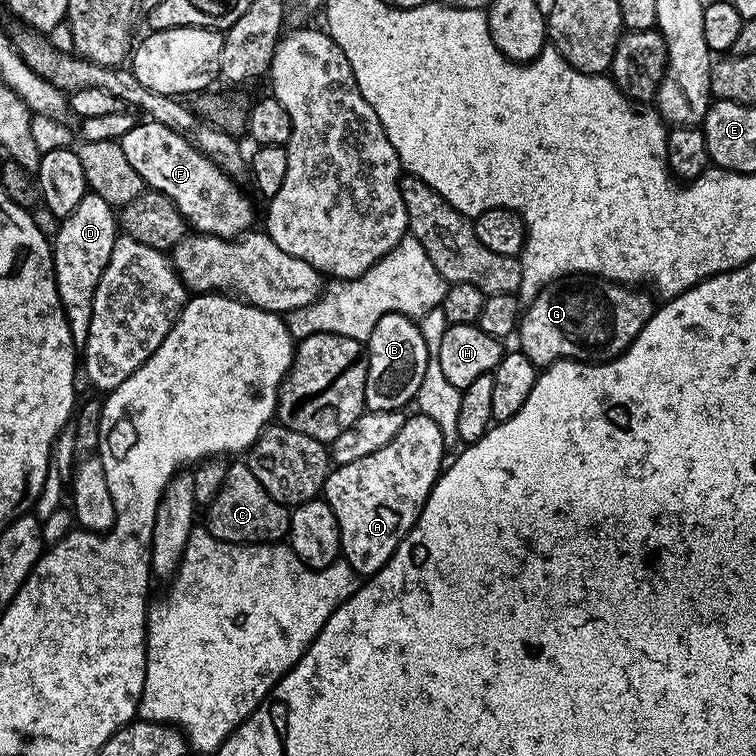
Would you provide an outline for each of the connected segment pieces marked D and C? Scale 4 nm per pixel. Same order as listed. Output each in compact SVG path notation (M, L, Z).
M88 191L82 202L74 206L72 213L59 221L60 229L56 232L56 240L54 236L52 261L56 271L58 298L64 307L70 334L77 346L84 345L90 330L94 290L98 290L102 270L106 270L106 262L110 262L110 250L114 250L118 235L117 213L117 209L108 204L106 198L98 198L98 194Z
M244 462L229 463L226 482L222 482L222 490L218 490L211 504L207 505L206 512L208 533L231 544L274 544L283 541L288 534L289 509L262 490L262 482L254 478Z

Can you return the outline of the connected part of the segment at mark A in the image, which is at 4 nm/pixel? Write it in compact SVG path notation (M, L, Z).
M413 414L405 419L402 430L398 430L398 434L394 434L394 438L386 442L382 450L374 450L374 454L366 454L366 458L358 458L358 462L341 464L329 471L324 479L322 498L328 503L330 510L334 510L334 518L338 518L343 559L361 577L375 576L382 566L386 566L404 535L416 524L426 498L432 493L432 487L441 474L445 463L444 451L446 445L442 430L438 430L431 418Z

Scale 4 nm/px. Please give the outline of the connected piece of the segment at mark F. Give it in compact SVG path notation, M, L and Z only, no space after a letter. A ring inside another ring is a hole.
M137 122L120 141L122 154L138 170L149 189L170 198L184 216L189 229L227 240L244 235L253 227L252 200L213 160L197 150L182 134L155 122Z

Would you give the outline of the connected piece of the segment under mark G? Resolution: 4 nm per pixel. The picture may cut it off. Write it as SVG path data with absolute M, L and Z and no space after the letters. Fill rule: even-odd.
M566 276L559 280L554 280L547 284L542 291L523 309L520 323L518 325L518 337L520 336L520 344L518 344L519 351L526 354L526 358L530 358L530 362L534 362L537 366L547 366L555 364L558 360L582 360L585 362L603 362L612 360L616 356L620 356L628 349L634 342L634 338L638 338L638 334L642 330L642 326L646 326L648 319L652 317L654 311L654 303L647 296L647 291L641 290L636 286L629 286L627 284L615 284L612 280L601 280L590 276Z

